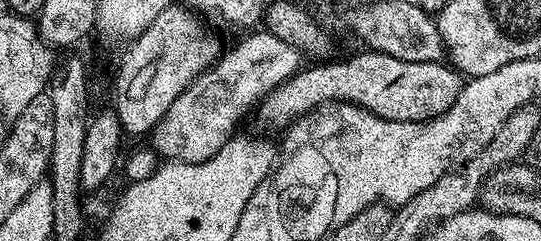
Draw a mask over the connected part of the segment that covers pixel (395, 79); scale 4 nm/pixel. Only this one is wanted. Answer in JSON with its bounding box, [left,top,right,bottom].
[260,49,463,131]

